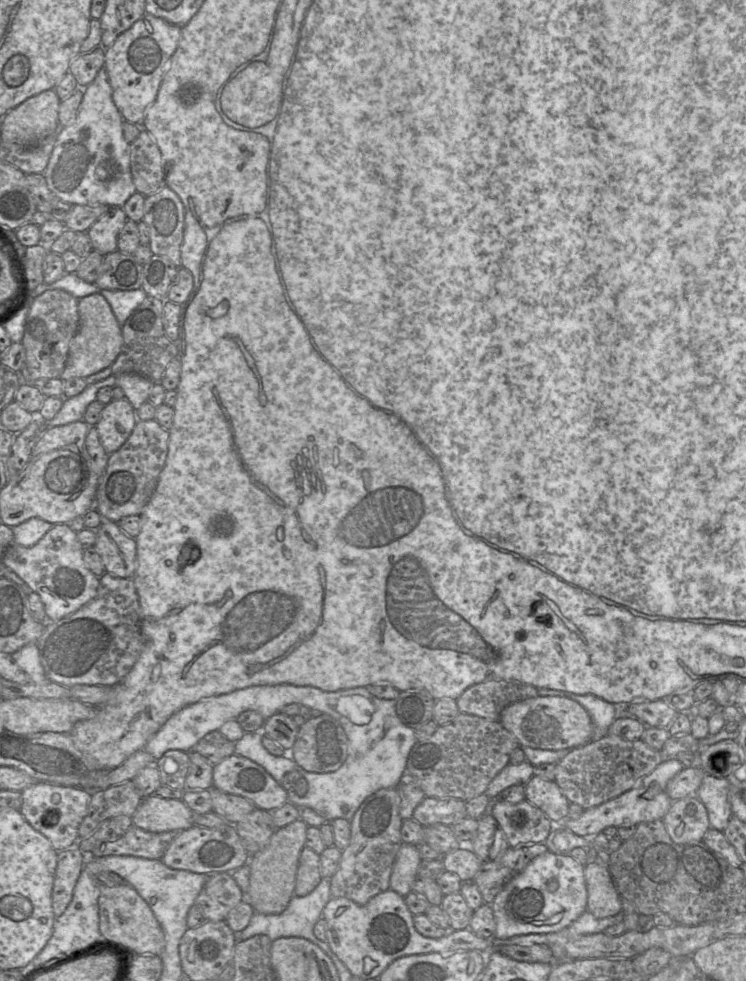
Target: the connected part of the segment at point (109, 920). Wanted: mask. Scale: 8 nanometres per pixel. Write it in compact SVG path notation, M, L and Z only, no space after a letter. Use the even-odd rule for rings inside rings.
M124 883L119 886L108 887L100 884L99 898L98 898L98 914L99 914L99 931L101 938L98 942L103 942L108 945L117 947L119 950L124 951L133 956L152 954L160 956L164 949L164 933L155 918L149 905L140 897L136 890Z

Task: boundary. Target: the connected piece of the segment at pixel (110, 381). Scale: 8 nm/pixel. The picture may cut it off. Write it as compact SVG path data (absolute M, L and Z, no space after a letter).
M111 375L101 381L87 385L76 396L64 398L61 409L52 420L46 422L46 428L67 425L82 420L88 405L96 399L99 389L105 386L114 387L115 385L116 376Z

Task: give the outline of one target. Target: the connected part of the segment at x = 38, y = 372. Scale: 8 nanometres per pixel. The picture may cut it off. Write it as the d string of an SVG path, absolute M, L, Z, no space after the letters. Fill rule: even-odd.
M47 290L35 297L30 305L25 323L25 332L21 344L25 349L25 361L19 376L23 382L32 382L43 378L59 378L68 358L72 338L79 329L78 299L64 290Z

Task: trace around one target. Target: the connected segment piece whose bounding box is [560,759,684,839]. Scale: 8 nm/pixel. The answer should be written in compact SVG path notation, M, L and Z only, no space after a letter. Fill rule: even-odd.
M676 759L664 760L649 775L643 777L633 788L598 806L585 809L578 819L566 819L560 825L571 830L578 836L591 838L602 832L607 827L619 828L621 826L637 826L642 822L651 822L654 820L662 820L669 811L673 800L666 794L666 786L668 782L680 771L684 766ZM658 784L659 792L652 799L646 799L644 794L651 787Z

